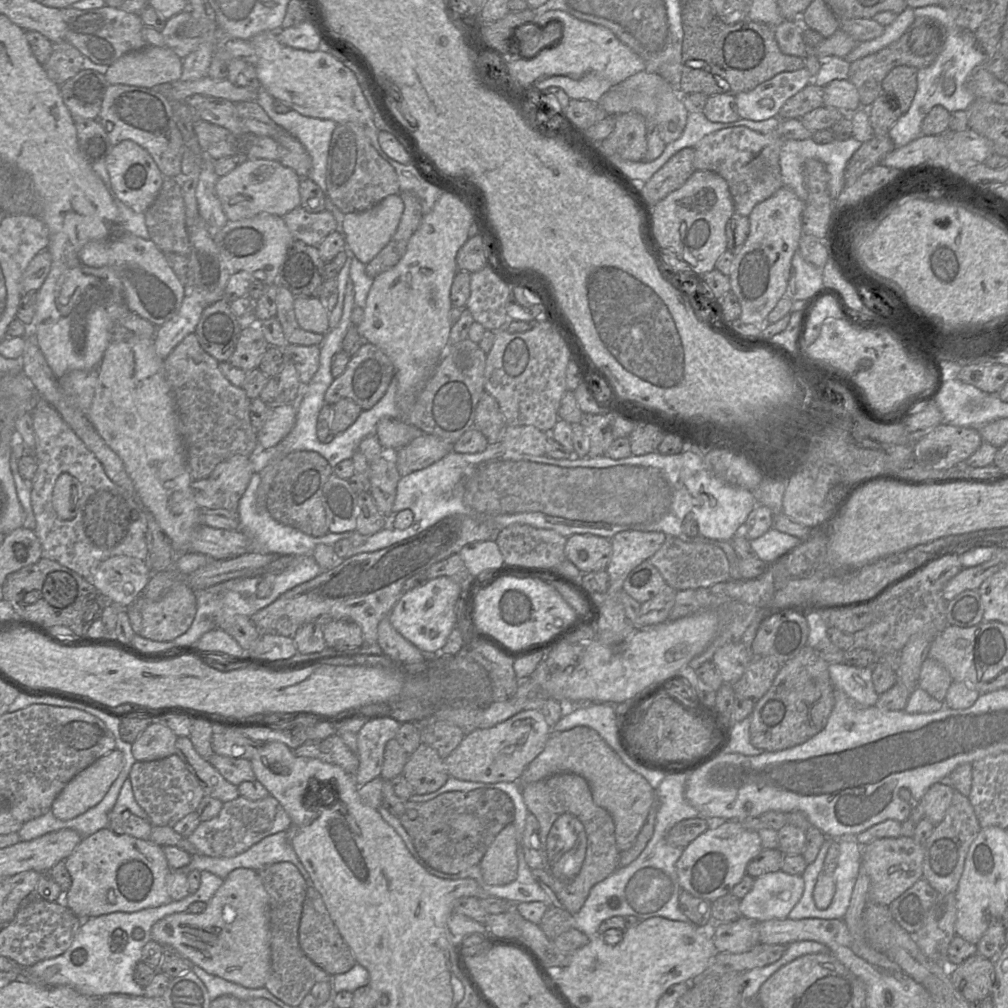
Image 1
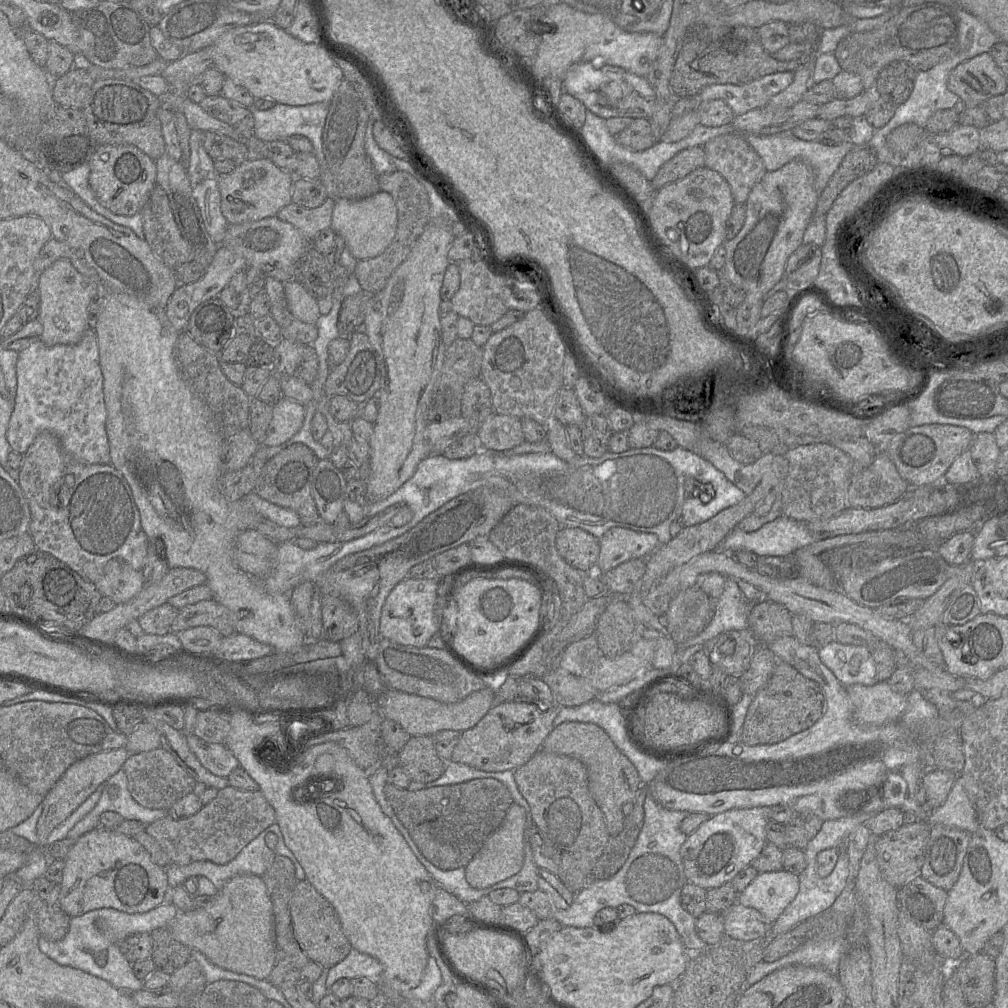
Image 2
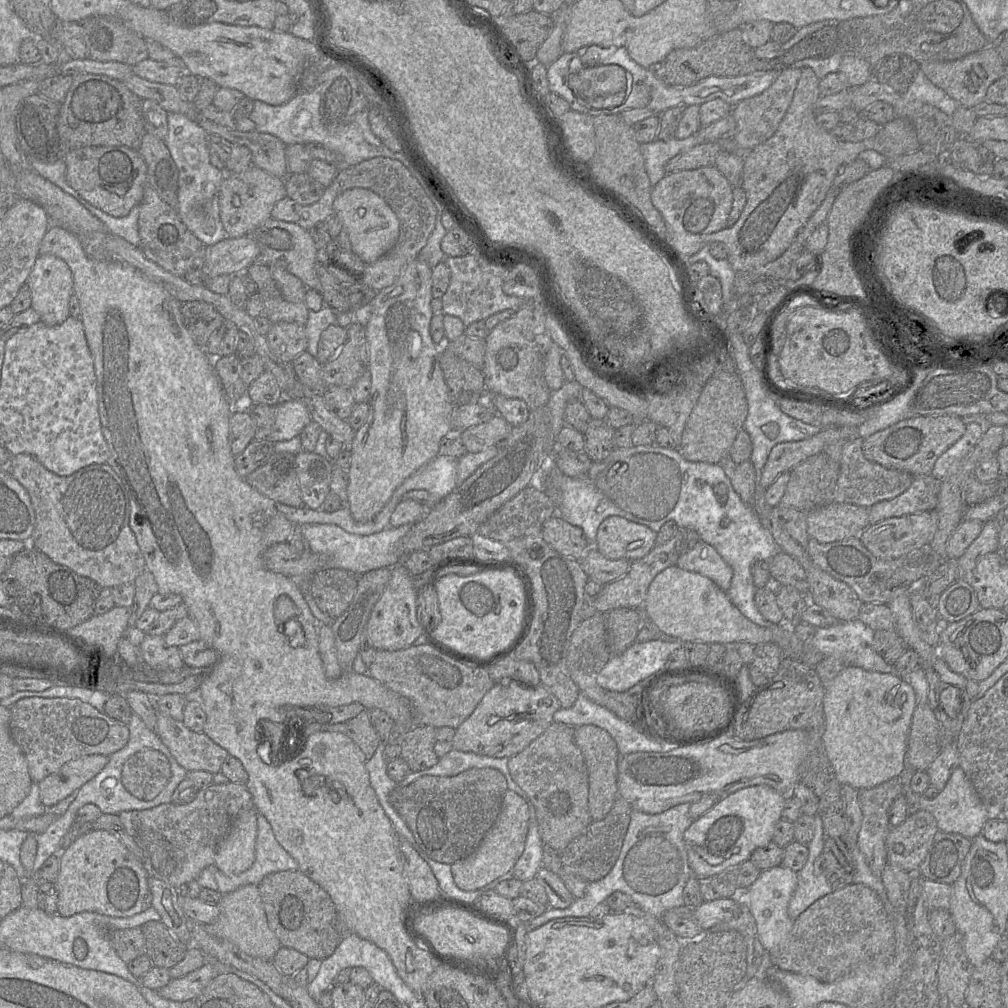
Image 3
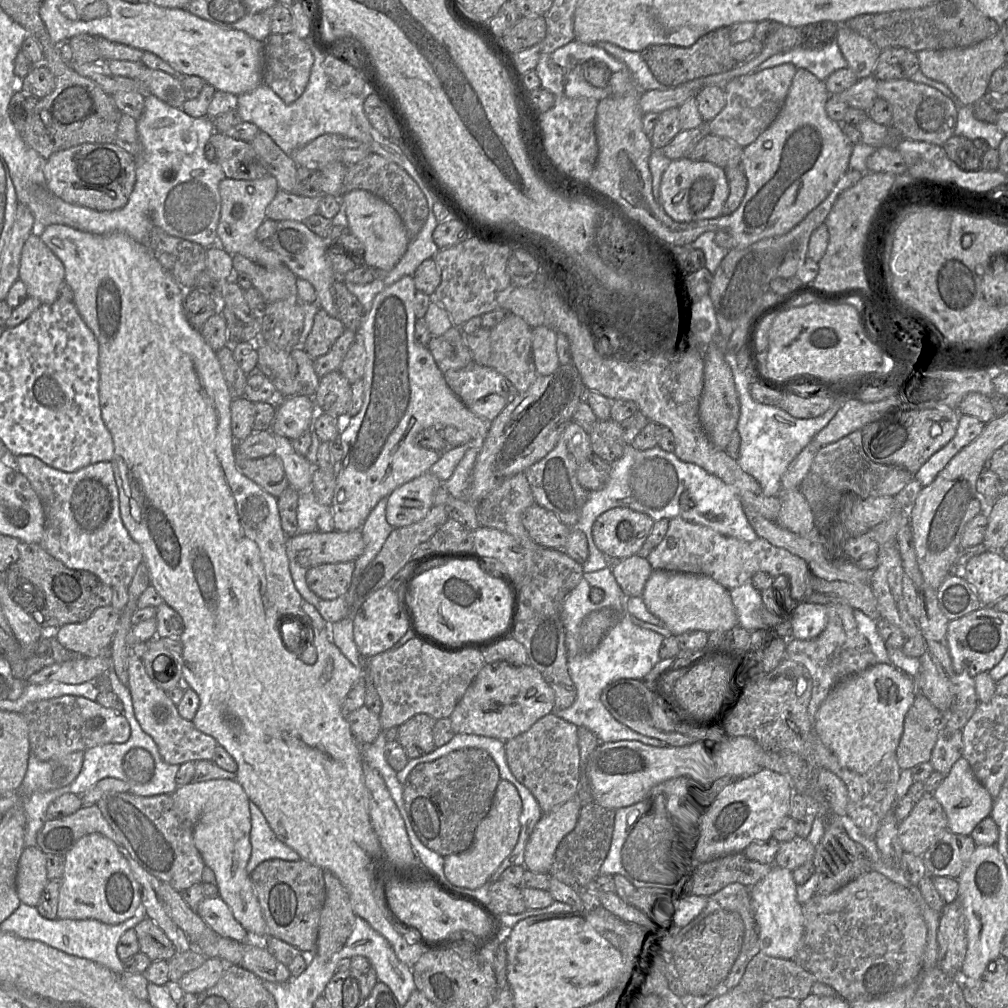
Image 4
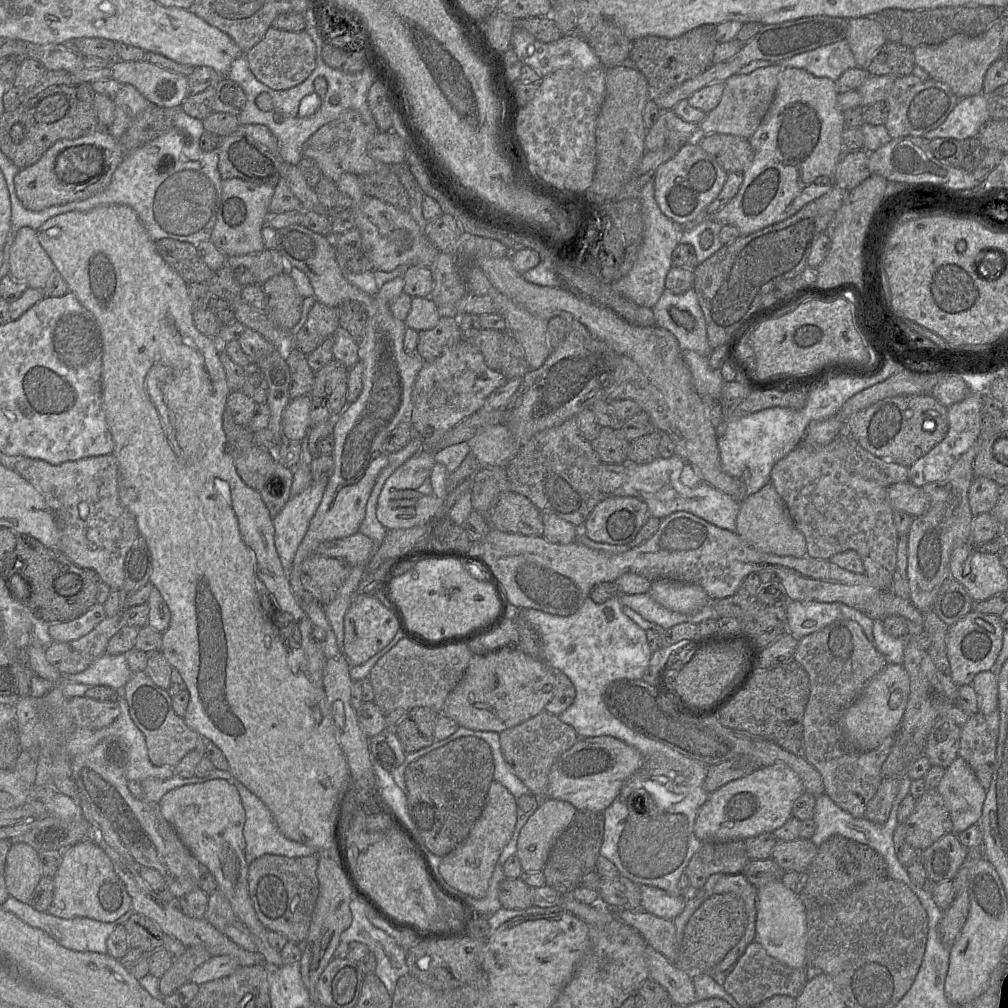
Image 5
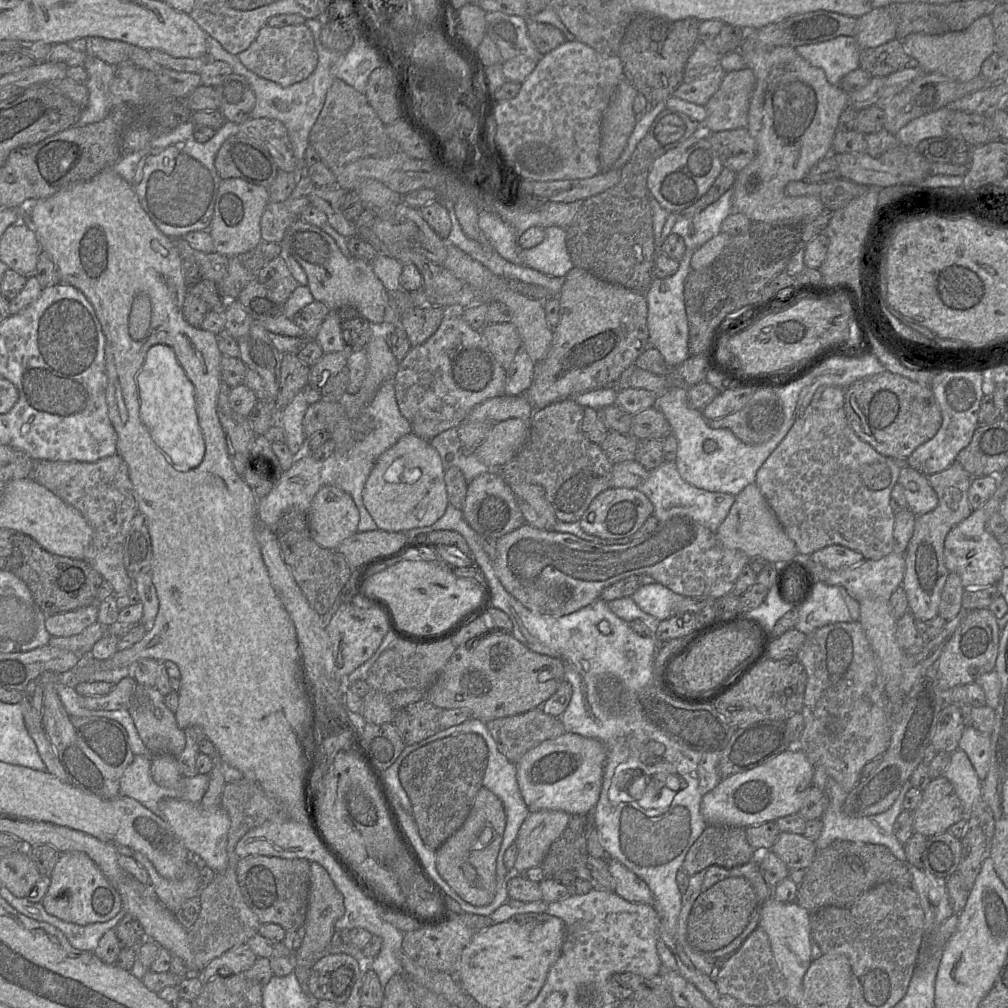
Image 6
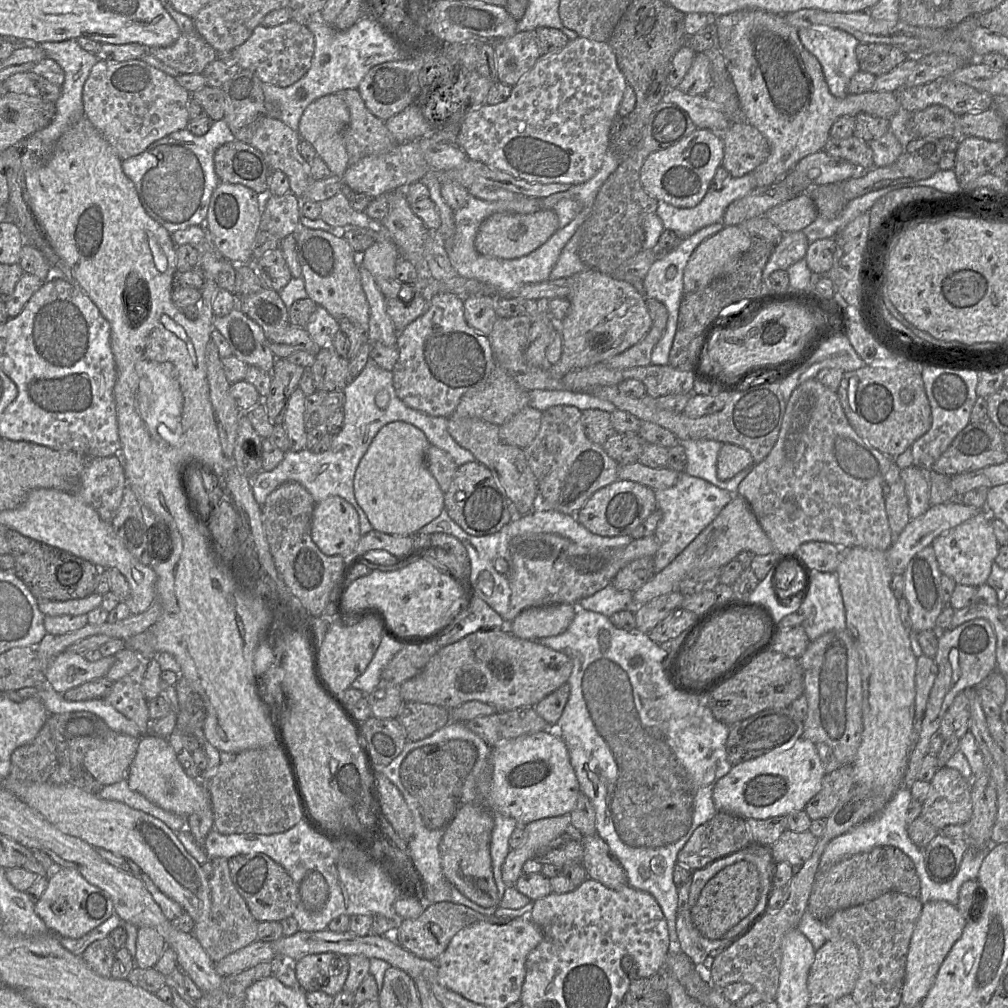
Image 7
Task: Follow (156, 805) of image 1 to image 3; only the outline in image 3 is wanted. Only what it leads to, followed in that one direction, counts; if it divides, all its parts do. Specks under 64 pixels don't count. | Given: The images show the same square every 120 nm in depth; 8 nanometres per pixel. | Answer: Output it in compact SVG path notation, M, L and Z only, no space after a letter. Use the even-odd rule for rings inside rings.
M153 749L140 750L123 765L122 783L140 800L153 800L165 788L171 777L171 767L164 754Z

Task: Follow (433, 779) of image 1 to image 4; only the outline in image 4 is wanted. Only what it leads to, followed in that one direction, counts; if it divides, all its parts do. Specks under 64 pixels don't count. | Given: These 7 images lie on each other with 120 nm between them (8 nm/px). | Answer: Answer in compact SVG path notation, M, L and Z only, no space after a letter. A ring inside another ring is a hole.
M420 713L399 726L398 742L409 759L421 757L436 749L433 738L435 722L432 716Z

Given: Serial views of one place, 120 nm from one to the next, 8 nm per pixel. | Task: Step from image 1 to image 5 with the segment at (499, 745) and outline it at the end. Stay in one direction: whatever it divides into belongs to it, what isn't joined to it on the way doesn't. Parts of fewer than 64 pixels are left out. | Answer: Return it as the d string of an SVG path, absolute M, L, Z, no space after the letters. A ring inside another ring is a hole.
M516 647L483 655L473 654L457 686L448 695L442 713L460 727L502 732L544 711L556 692L554 671Z

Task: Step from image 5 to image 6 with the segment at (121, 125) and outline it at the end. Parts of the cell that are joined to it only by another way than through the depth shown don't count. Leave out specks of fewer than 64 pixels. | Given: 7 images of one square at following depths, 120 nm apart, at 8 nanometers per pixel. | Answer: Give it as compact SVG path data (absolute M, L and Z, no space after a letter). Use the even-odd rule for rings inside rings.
M87 55L83 67L87 71L85 86L89 94L88 101L82 107L80 118L75 126L100 122L113 109L110 86L116 77L115 66Z

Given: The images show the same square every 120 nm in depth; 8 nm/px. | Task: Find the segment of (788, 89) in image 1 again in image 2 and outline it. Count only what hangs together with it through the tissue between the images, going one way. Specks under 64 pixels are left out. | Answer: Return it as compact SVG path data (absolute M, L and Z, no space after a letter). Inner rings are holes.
M785 71L765 75L759 79L741 85L713 84L703 88L698 94L698 99L700 102L721 99L728 104L735 116L739 116L756 108L764 108L774 95L783 91L792 83L793 78L794 72Z

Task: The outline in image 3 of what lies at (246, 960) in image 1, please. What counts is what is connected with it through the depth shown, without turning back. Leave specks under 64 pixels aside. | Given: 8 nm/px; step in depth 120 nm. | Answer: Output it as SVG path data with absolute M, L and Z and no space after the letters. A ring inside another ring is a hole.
M258 885L241 886L224 894L217 905L219 916L213 923L205 924L206 931L231 942L238 949L252 957L272 961L282 944L268 925Z

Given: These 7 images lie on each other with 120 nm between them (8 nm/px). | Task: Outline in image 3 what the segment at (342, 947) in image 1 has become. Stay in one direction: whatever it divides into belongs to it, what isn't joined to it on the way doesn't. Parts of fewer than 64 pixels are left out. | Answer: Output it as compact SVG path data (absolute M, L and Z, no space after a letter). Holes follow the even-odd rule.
M300 870L275 872L258 884L270 929L282 946L295 949L310 959L330 957L343 938L336 930L337 911L329 894Z

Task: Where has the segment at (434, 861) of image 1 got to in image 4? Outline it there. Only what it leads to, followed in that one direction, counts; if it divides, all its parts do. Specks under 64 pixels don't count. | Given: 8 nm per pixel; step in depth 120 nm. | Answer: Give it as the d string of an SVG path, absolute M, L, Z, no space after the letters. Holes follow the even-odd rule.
M478 747L455 750L432 762L416 765L403 785L403 800L406 814L418 839L444 858L467 850L473 842L478 824L491 806L500 780L495 761L486 750Z

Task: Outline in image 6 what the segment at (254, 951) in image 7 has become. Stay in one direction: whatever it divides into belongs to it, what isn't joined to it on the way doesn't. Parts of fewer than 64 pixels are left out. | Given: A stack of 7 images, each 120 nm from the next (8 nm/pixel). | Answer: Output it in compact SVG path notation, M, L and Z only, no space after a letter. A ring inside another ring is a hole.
M242 944L213 959L197 975L205 983L215 977L227 977L248 970L257 959L250 947Z

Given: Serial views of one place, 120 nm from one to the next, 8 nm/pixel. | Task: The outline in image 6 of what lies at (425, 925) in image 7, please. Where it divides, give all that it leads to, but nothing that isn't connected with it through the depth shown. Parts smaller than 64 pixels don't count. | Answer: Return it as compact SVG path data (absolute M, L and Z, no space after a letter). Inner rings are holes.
M469 913L454 914L443 925L437 927L419 927L403 934L402 950L412 961L431 971L449 973L455 977L459 971L459 963L463 950L472 938L493 925L490 917Z

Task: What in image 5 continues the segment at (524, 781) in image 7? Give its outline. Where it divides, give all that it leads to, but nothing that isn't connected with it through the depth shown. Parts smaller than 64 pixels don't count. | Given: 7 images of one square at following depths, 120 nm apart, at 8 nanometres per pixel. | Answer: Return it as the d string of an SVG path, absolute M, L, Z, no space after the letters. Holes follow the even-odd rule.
M579 738L553 764L549 774L549 797L569 802L577 810L603 812L617 798L623 783L641 764L640 753L617 738Z

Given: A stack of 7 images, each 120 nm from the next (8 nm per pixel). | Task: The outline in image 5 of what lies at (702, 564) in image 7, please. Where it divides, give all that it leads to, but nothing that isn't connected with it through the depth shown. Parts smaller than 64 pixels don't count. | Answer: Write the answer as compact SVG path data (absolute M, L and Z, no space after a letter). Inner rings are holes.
M771 483L740 502L735 533L750 545L766 553L793 557L807 555L805 536L795 526L783 499Z

